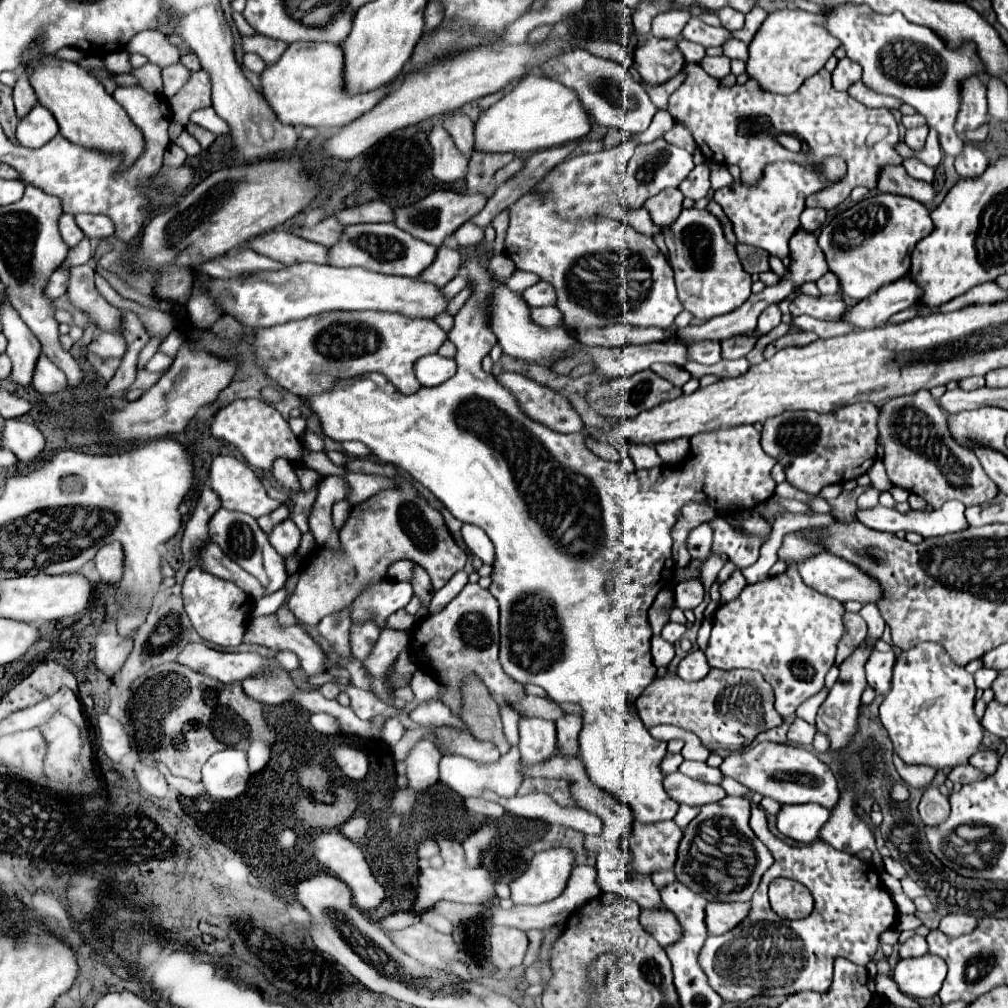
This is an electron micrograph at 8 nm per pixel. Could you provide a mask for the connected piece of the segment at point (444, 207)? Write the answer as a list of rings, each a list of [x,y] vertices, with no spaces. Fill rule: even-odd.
[[[436,191],[428,197],[424,197],[422,201],[410,205],[410,207],[400,207],[394,211],[396,219],[394,223],[402,229],[402,231],[408,231],[410,235],[434,245],[434,247],[440,247],[444,243],[444,239],[448,235],[452,235],[458,227],[462,227],[466,221],[470,221],[470,217],[478,215],[482,211],[482,207],[486,205],[486,197],[484,195],[460,195],[460,193],[454,193],[454,191]]]

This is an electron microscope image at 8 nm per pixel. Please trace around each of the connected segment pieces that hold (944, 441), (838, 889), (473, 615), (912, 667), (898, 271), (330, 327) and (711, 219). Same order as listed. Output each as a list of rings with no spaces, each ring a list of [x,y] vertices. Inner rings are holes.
[[[930,391],[886,401],[880,411],[878,431],[880,443],[884,445],[882,461],[892,485],[918,493],[926,499],[928,507],[940,509],[952,499],[972,507],[990,503],[998,497],[1000,489],[986,477],[978,457],[968,449],[962,449],[962,445],[946,433],[946,413],[942,413]]]
[[[752,805],[752,817],[750,827],[754,827],[754,833],[762,839],[762,843],[774,853],[774,865],[770,871],[764,873],[760,887],[756,889],[752,897],[752,911],[738,927],[724,935],[708,935],[704,941],[704,947],[698,955],[698,963],[702,971],[708,977],[710,987],[728,1003],[746,1003],[752,997],[764,995],[764,997],[778,997],[778,995],[794,995],[800,991],[816,991],[826,993],[832,985],[832,963],[834,957],[846,957],[848,961],[854,961],[856,965],[868,965],[878,947],[880,947],[880,935],[896,925],[896,903],[892,901],[890,893],[884,889],[878,871],[858,859],[856,855],[842,853],[838,849],[832,849],[824,841],[814,841],[810,845],[788,845],[782,839],[778,839],[768,829],[768,819],[764,809],[758,805]],[[778,877],[788,877],[798,883],[804,883],[812,897],[814,897],[814,911],[800,921],[784,921],[780,919],[768,905],[768,885],[770,881]]]
[[[468,583],[440,613],[418,621],[414,639],[412,639],[412,651],[414,651],[416,659],[422,663],[422,667],[426,667],[430,671],[440,671],[440,675],[442,675],[440,683],[446,687],[442,701],[446,705],[450,705],[454,709],[454,713],[460,711],[460,683],[466,673],[476,673],[486,683],[488,691],[492,693],[492,697],[496,699],[498,705],[514,705],[524,695],[524,687],[520,683],[512,681],[504,673],[504,669],[500,667],[500,661],[498,661],[498,601],[492,597],[492,593],[488,589],[482,589],[478,583]]]
[[[924,643],[916,645],[910,651],[902,651],[894,665],[892,687],[880,705],[880,721],[888,731],[894,755],[898,755],[904,763],[930,765],[942,771],[950,771],[956,765],[968,763],[970,757],[978,753],[984,739],[984,729],[974,713],[974,697],[976,697],[974,677],[964,667],[956,665],[942,649],[942,645]]]
[[[880,193],[880,195],[876,195],[876,205],[878,205],[876,211],[882,211],[882,221],[880,223],[876,221],[878,229],[874,229],[874,233],[866,235],[860,245],[840,249],[834,243],[836,223],[830,223],[820,233],[820,247],[826,253],[830,271],[834,271],[840,279],[842,293],[852,299],[858,299],[858,301],[868,297],[882,285],[902,279],[910,269],[910,253],[914,251],[916,243],[934,229],[930,211],[916,199]]]
[[[326,311],[310,315],[306,319],[288,321],[268,329],[258,329],[255,333],[254,350],[264,371],[282,387],[294,395],[314,395],[330,389],[334,379],[356,377],[368,371],[378,371],[390,379],[390,383],[402,393],[414,393],[420,383],[414,373],[414,363],[430,353],[436,353],[446,341],[446,333],[434,321],[412,321],[400,313],[378,313],[378,311]]]
[[[682,209],[678,219],[662,229],[662,235],[670,251],[678,299],[696,319],[708,321],[710,317],[730,313],[750,297],[752,279],[742,269],[734,245],[724,239],[722,225],[712,213],[706,209]]]

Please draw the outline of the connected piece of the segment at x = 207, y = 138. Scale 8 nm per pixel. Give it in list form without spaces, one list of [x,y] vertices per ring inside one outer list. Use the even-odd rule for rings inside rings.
[[[188,123],[188,125],[186,125],[186,131],[202,145],[202,149],[208,149],[208,147],[214,143],[214,139],[216,139],[214,133],[210,133],[208,129],[204,129],[204,127],[196,125],[196,123]]]

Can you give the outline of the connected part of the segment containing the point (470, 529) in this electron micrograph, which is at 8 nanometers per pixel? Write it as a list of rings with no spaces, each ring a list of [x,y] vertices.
[[[462,525],[462,537],[464,537],[464,543],[468,545],[468,549],[476,557],[480,557],[486,565],[494,565],[494,561],[496,561],[494,545],[482,529],[478,529],[476,525]]]

